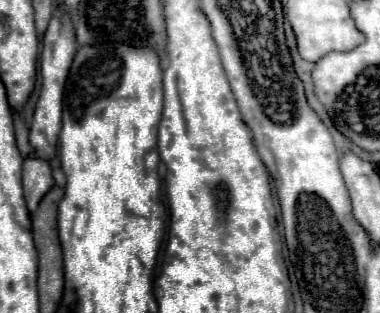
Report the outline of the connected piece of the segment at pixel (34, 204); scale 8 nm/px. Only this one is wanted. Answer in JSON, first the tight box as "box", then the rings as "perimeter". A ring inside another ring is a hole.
{"box":[22,158,54,212],"perimeter":[[[26,158],[24,170],[22,170],[22,182],[24,182],[24,198],[28,204],[28,210],[34,212],[38,208],[38,202],[42,196],[54,186],[52,170],[48,160],[44,158]]]}

